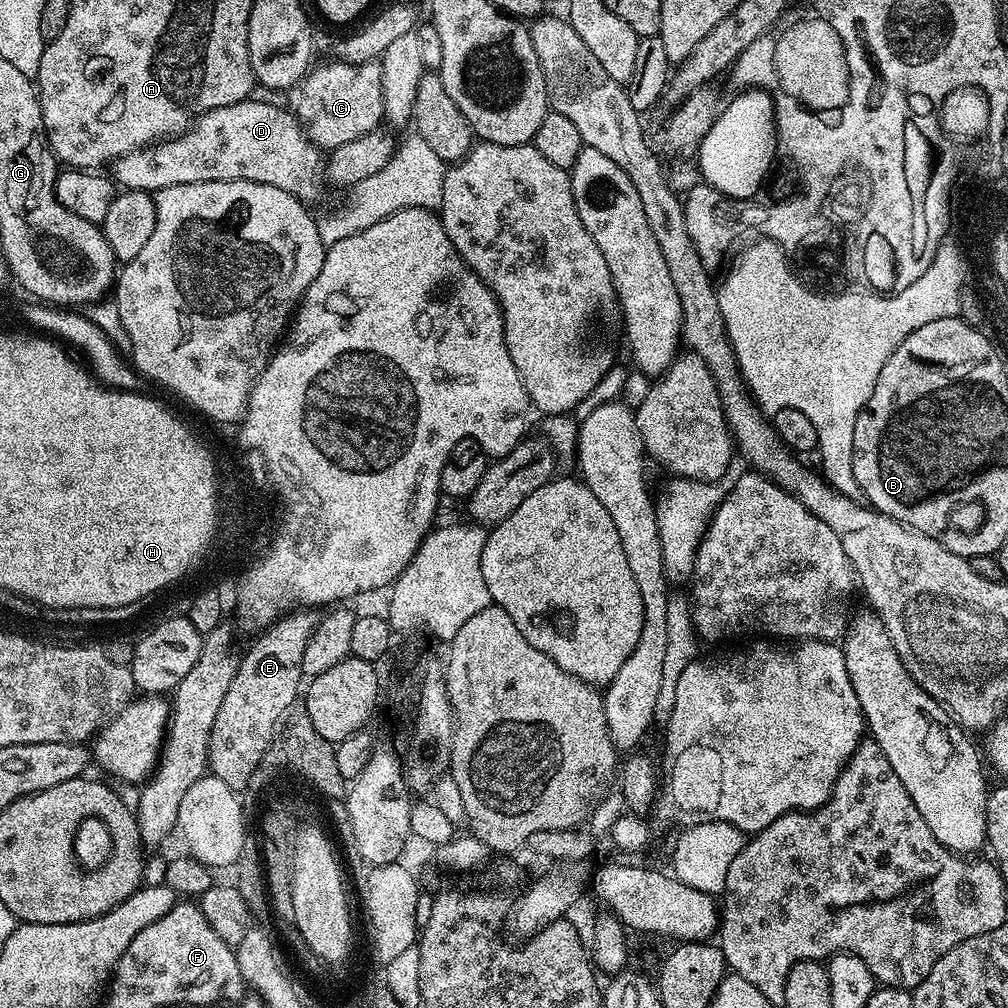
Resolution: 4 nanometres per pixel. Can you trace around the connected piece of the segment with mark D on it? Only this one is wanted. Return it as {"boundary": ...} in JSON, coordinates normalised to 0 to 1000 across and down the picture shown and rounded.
{"boundary":[[[247,97],[208,109],[203,115],[196,116],[190,126],[180,135],[170,139],[161,139],[158,143],[149,143],[124,155],[118,155],[109,164],[109,175],[120,188],[132,187],[138,190],[154,192],[165,185],[178,183],[195,183],[196,181],[260,181],[264,185],[276,185],[292,196],[307,204],[321,190],[323,184],[323,155],[315,144],[302,131],[298,116],[293,110],[277,107],[274,103],[265,103],[262,99]]]}

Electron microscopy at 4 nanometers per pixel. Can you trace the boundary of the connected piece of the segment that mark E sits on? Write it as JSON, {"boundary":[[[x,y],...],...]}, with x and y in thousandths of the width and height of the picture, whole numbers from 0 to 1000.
{"boundary":[[[291,605],[261,624],[250,644],[241,648],[232,677],[228,677],[224,692],[220,692],[216,712],[212,712],[206,745],[209,769],[224,776],[226,781],[246,782],[248,770],[269,740],[284,704],[295,697],[300,687],[300,649],[304,649],[304,637],[308,637],[314,618],[313,606]]]}

